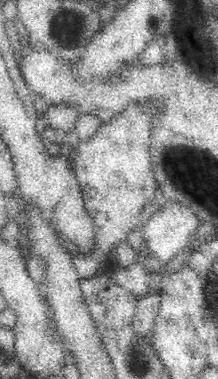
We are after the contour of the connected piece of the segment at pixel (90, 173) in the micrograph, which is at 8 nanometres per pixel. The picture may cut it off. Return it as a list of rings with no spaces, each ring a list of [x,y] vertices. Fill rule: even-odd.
[[[131,104],[113,122],[100,126],[89,141],[82,143],[73,156],[76,175],[87,213],[93,220],[95,245],[87,254],[72,255],[80,279],[89,279],[109,263],[113,249],[126,242],[126,235],[143,223],[141,213],[149,203],[159,200],[155,176],[151,171],[151,115],[153,104],[146,110]]]

